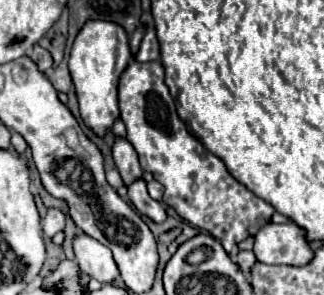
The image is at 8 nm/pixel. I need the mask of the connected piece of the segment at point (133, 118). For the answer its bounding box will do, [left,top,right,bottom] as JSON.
[119,62,275,253]

